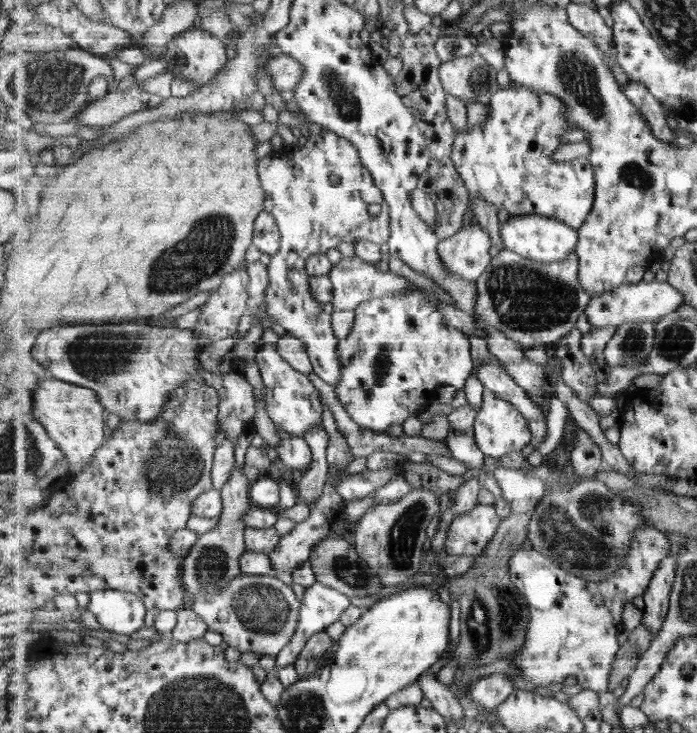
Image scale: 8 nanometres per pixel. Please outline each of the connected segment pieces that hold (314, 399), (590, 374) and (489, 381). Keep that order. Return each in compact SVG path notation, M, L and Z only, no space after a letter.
M264 343L256 350L254 361L264 388L264 408L275 429L304 437L315 426L324 426L324 404L321 391L308 375L295 370L276 350L275 343Z
M577 324L572 328L571 333L565 336L556 345L552 346L552 353L555 360L561 369L562 380L565 385L572 388L576 396L587 403L591 403L592 398L601 395L599 386L601 383L607 382L613 367L599 359L590 357L581 349L581 343L584 338L584 333L577 327Z
M487 357L487 363L479 365L478 377L485 388L493 390L499 398L518 407L523 416L529 421L531 432L534 434L532 443L541 444L547 438L547 422L545 412L537 406L537 402L527 394L527 390L509 374L501 369L494 357Z

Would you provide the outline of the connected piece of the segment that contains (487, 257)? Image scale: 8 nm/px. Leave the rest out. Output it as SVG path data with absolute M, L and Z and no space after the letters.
M475 220L447 240L440 240L439 254L451 273L473 282L477 281L491 264L491 246L491 233Z

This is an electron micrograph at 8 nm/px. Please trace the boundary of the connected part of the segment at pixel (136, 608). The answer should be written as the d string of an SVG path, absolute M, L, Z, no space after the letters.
M108 589L73 596L77 606L88 609L104 630L129 635L145 626L148 609L137 594Z

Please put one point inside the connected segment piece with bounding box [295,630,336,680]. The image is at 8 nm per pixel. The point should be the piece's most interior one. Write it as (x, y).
(311, 658)

